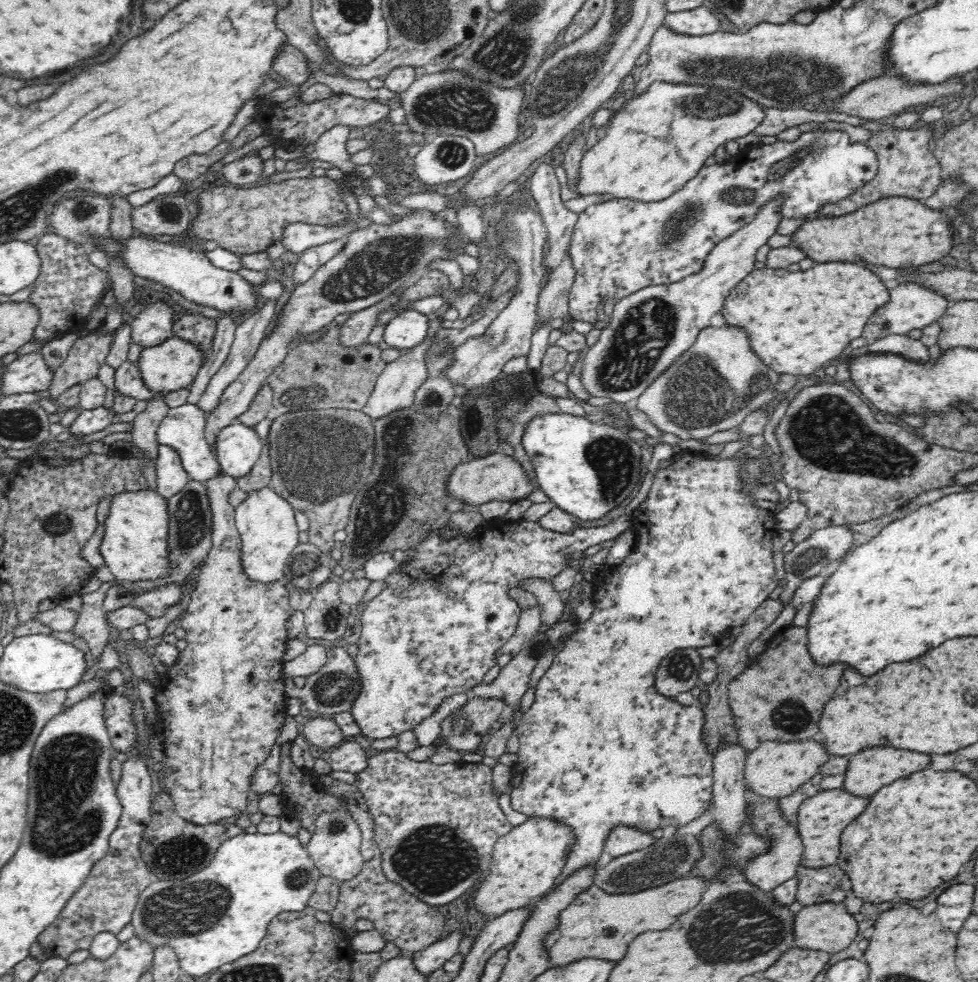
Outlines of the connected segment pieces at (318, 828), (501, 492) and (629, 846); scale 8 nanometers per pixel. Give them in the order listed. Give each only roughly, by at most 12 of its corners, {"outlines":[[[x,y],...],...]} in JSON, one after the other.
{"outlines":[[[348,810],[324,811],[306,846],[322,875],[345,881],[365,863]],[[513,455],[455,467],[449,497],[479,506],[526,499],[536,488]],[[616,825],[602,850],[619,857],[650,846],[650,831]]]}

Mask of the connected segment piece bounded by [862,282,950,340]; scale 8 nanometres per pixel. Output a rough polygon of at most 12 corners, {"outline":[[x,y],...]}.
{"outline":[[904,282],[862,336],[882,340],[938,322],[948,300]]}

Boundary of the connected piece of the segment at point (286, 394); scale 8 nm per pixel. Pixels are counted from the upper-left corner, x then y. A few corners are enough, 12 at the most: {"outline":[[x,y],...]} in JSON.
{"outline":[[340,328],[290,347],[267,378],[280,414],[361,411],[384,345]]}

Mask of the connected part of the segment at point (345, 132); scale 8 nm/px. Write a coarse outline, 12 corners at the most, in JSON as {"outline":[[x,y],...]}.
{"outline":[[351,126],[326,130],[307,159],[329,162],[345,174],[353,173],[346,141]]}

